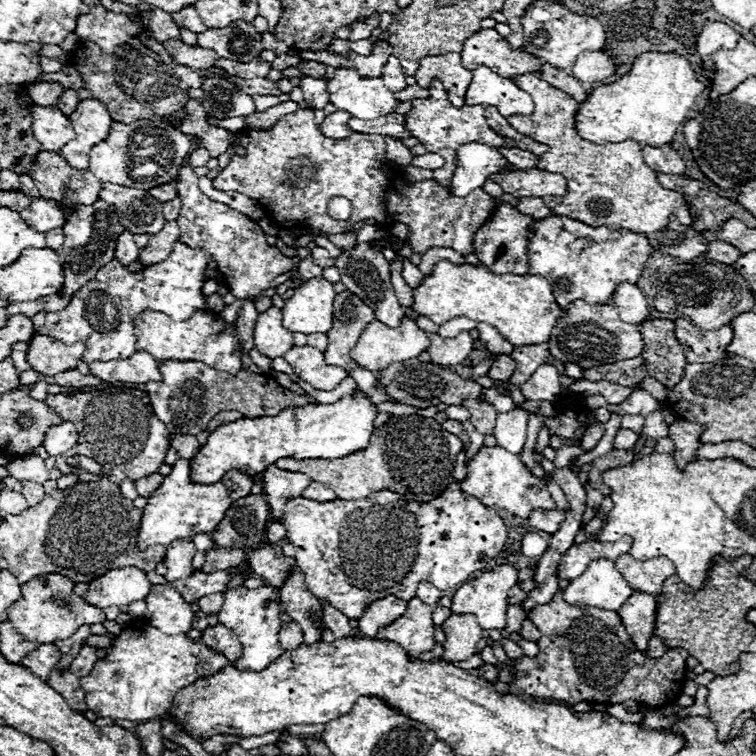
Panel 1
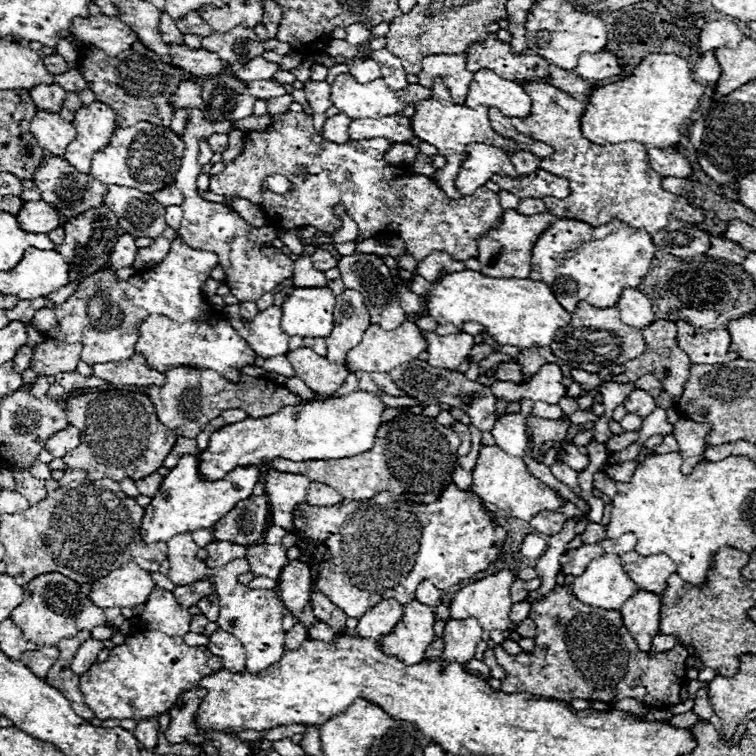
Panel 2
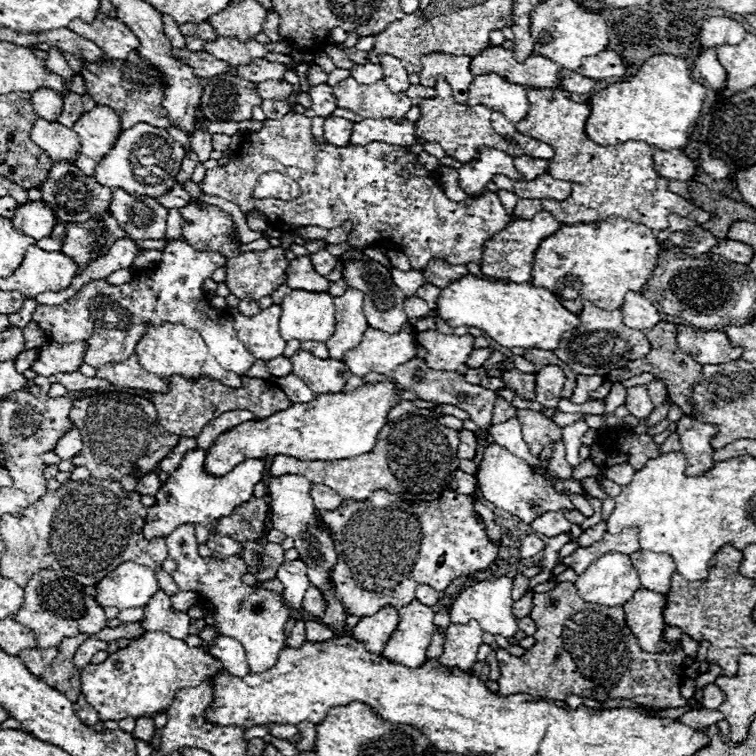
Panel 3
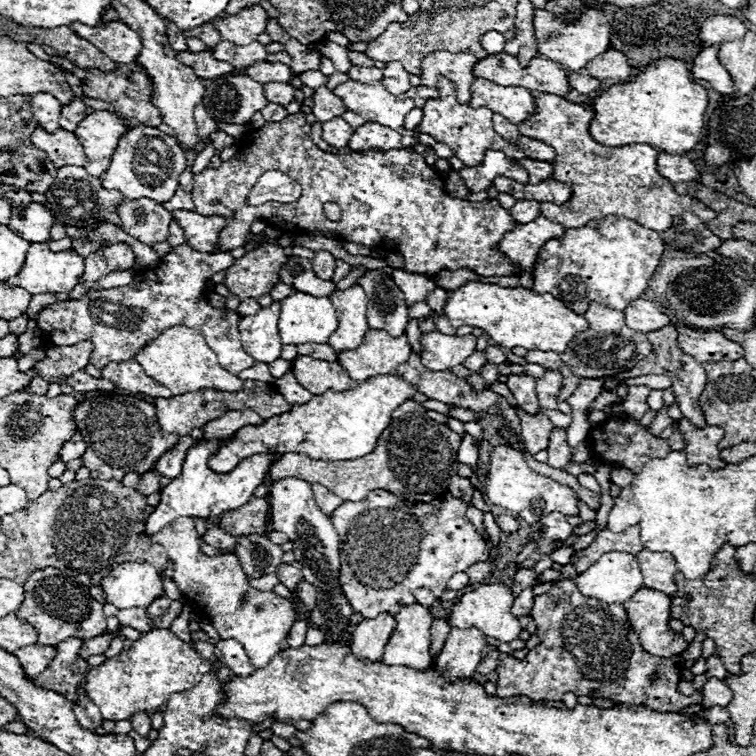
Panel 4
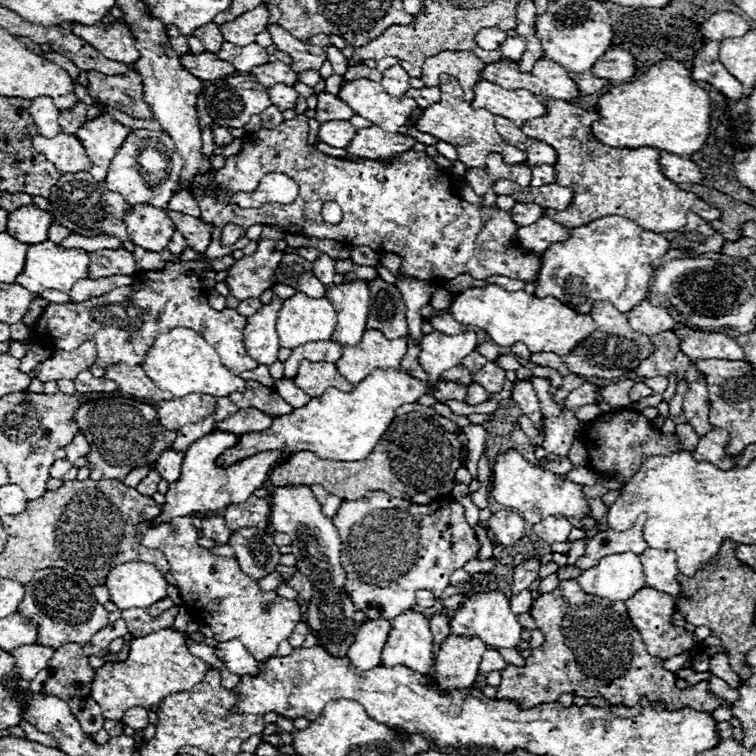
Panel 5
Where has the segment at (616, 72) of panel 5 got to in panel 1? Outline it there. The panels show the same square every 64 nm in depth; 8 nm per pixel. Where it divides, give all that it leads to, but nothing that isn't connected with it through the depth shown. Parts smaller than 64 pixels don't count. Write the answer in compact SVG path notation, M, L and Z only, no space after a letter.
M582 52L582 56L578 56L578 64L574 64L572 68L572 76L576 80L582 80L582 84L604 80L614 72L616 64L612 56L604 52Z

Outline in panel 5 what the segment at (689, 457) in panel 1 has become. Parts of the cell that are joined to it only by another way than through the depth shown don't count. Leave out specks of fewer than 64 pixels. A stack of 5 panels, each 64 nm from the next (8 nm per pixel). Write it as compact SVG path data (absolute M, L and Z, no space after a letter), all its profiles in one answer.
M714 428L710 434L700 438L696 452L692 456L698 462L710 462L722 470L728 470L728 468L734 468L736 462L732 460L730 454L726 454L726 446L728 446L728 432Z

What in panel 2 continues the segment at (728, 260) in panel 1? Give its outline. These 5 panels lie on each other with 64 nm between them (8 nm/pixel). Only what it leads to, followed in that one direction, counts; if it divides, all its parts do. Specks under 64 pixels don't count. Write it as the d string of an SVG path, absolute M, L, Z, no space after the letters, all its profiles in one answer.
M712 238L712 248L708 250L708 256L724 258L734 264L742 264L742 260L746 260L748 256L748 250L744 250L740 244L726 240L726 238Z

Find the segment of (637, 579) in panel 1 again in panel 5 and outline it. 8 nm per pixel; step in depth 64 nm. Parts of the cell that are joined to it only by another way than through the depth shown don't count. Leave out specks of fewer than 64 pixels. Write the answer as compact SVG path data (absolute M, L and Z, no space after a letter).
M652 550L640 554L644 574L646 574L646 586L656 588L660 592L666 592L670 596L680 596L682 588L676 580L678 566L676 566L676 554L672 550Z

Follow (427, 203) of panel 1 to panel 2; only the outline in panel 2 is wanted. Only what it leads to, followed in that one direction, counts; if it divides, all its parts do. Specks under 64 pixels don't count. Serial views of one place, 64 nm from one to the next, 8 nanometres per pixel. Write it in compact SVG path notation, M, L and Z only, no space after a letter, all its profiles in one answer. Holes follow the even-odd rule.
M286 112L286 114L278 116L278 120L276 120L268 130L264 130L264 132L248 132L248 134L244 136L244 150L242 150L242 154L236 156L232 162L228 162L228 166L224 168L224 172L220 172L218 176L210 176L210 192L222 194L222 196L238 196L238 198L246 198L246 200L252 202L252 204L258 204L258 206L266 212L266 216L268 216L272 222L280 224L282 228L314 226L314 228L324 230L324 232L336 232L336 230L340 228L340 218L334 214L334 206L336 206L336 204L344 204L346 214L358 224L358 238L360 238L360 240L374 238L376 234L382 234L382 232L387 232L386 230L390 229L390 232L404 240L404 244L406 244L406 254L414 256L416 262L422 262L428 254L432 254L432 252L436 252L436 250L438 250L438 252L446 252L446 254L450 254L454 260L462 260L462 262L468 260L468 258L476 258L476 256L478 256L478 238L484 236L488 230L500 226L500 218L502 218L502 214L504 214L504 208L500 206L498 194L490 192L488 188L478 188L478 192L474 192L474 196L468 196L468 198L464 196L464 198L460 198L460 200L452 200L452 198L448 198L448 196L438 188L438 184L436 184L434 180L430 180L428 176L412 174L410 168L404 166L404 164L392 166L390 162L386 162L386 160L384 160L384 154L388 152L388 148L390 148L390 142L388 142L388 140L348 140L346 144L340 144L340 146L338 146L338 144L330 144L328 140L324 140L324 138L314 130L314 126L312 126L312 116L308 116L308 114L304 114L304 112ZM268 174L282 174L282 176L286 176L286 178L294 184L294 190L292 190L290 194L286 194L286 196L280 196L280 194L274 194L274 192L262 192L262 186L260 186L260 184L262 184L262 180L264 180Z

